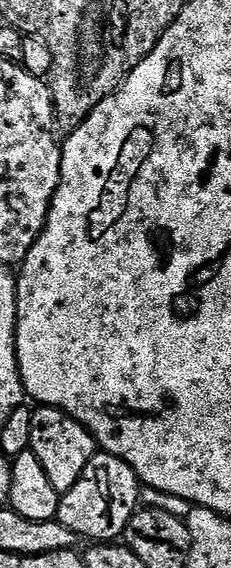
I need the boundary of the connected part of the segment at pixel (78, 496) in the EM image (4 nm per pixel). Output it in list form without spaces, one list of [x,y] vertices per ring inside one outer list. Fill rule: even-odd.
[[[100,450],[94,458],[90,458],[86,470],[82,470],[82,478],[78,478],[78,482],[74,482],[74,486],[70,486],[70,490],[61,495],[56,519],[62,526],[66,526],[66,530],[74,530],[77,538],[84,539],[85,536],[88,542],[116,542],[123,537],[130,518],[138,510],[141,503],[140,491],[142,485],[134,469],[126,462],[122,462],[122,458]]]

